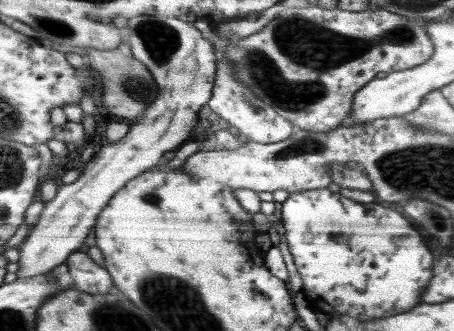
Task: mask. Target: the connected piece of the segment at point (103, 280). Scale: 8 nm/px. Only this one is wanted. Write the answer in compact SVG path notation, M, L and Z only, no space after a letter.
M81 250L68 259L68 270L74 280L74 289L88 294L106 294L112 286L112 275L92 262L92 257Z

